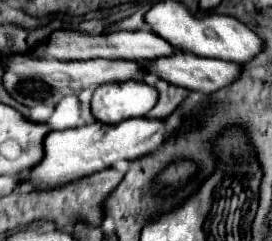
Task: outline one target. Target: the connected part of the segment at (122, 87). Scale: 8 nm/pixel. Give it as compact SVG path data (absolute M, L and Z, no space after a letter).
M145 82L103 84L93 92L91 114L97 122L119 124L127 118L147 116L157 100L159 92Z

